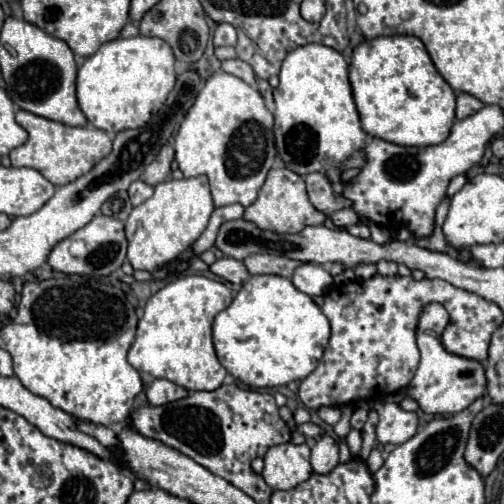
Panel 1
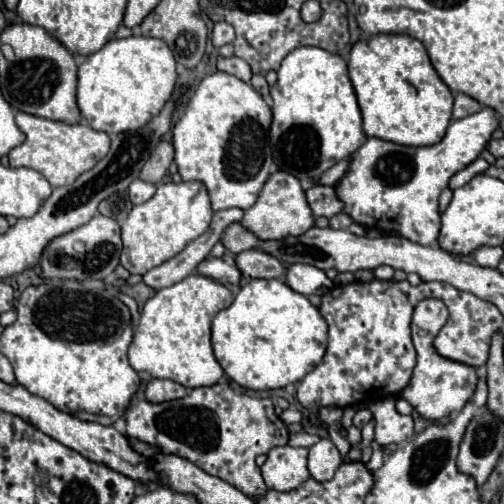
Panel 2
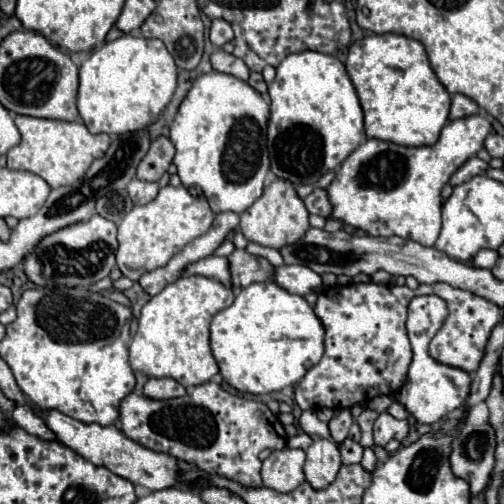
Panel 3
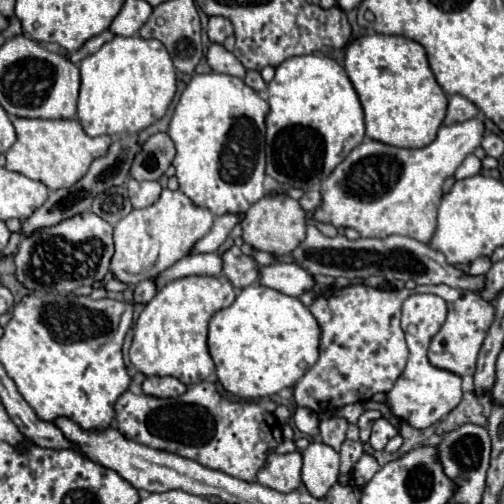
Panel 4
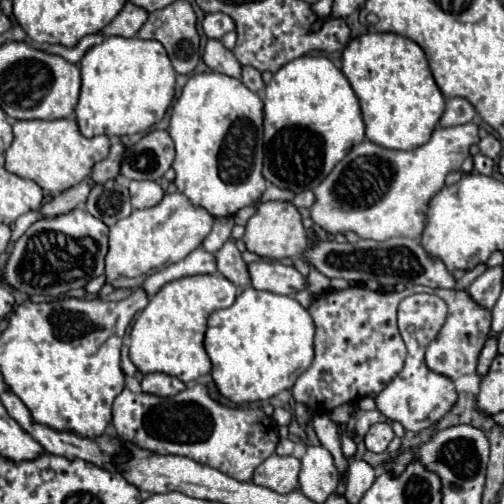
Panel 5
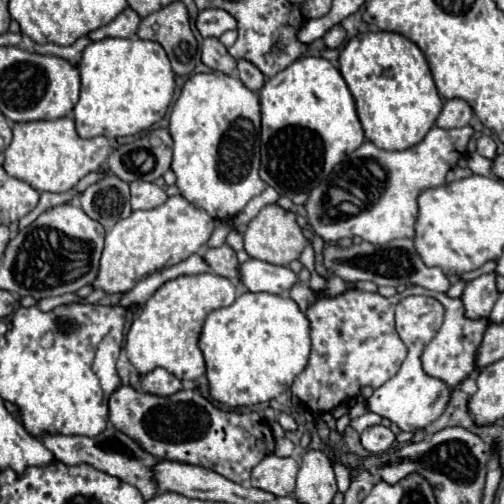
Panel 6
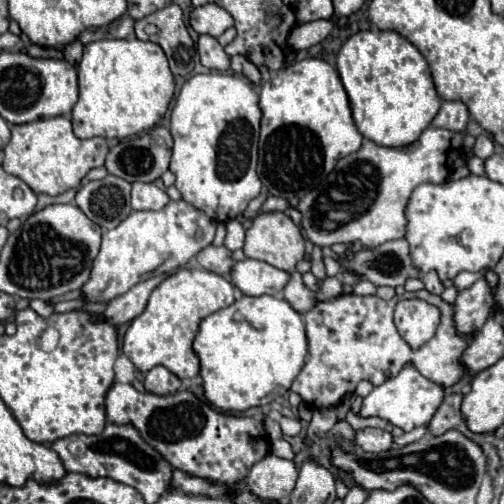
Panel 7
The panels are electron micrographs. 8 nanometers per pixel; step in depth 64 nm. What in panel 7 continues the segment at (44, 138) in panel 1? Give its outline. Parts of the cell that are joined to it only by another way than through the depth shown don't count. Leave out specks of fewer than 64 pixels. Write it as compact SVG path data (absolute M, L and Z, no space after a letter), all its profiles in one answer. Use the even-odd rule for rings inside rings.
M56 116L56 118L44 118L44 120L36 120L36 122L28 122L28 124L20 124L20 126L12 126L12 138L4 148L4 162L2 168L8 174L14 174L18 178L22 178L36 194L48 194L48 196L58 196L64 194L72 188L78 188L82 178L92 170L104 164L104 158L108 154L108 142L104 138L88 138L88 140L80 140L74 136L72 132L72 124L68 118L64 116Z

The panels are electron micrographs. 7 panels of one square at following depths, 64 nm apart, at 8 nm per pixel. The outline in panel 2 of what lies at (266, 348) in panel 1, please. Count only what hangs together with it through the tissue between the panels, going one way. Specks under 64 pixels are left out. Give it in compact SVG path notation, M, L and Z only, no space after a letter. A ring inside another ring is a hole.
M250 280L242 286L232 306L218 312L212 320L212 348L224 374L242 388L264 392L300 382L326 352L326 320L306 296L290 290L282 280Z

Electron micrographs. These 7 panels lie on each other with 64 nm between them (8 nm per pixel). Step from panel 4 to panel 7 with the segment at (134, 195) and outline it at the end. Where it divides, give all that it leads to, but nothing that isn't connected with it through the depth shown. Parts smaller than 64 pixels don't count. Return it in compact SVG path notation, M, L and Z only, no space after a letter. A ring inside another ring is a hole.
M134 182L132 184L132 208L134 210L162 210L170 202L168 194L156 184Z

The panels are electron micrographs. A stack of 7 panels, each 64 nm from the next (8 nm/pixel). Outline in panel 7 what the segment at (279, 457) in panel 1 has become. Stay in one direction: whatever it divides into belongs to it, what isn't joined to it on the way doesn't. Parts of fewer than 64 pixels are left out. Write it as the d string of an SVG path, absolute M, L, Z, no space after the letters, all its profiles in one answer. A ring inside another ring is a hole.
M268 454L248 472L246 484L252 494L268 502L286 502L298 478L294 462Z

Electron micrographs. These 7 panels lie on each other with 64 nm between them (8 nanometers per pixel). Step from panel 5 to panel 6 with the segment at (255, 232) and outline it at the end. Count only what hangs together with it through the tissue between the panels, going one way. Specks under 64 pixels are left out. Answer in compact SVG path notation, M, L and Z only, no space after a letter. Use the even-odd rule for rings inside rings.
M268 204L260 210L260 214L250 220L248 230L244 232L244 250L250 258L266 260L270 264L290 264L292 260L298 260L302 250L306 246L306 238L302 236L302 230L296 224L294 212L286 212L276 204Z

